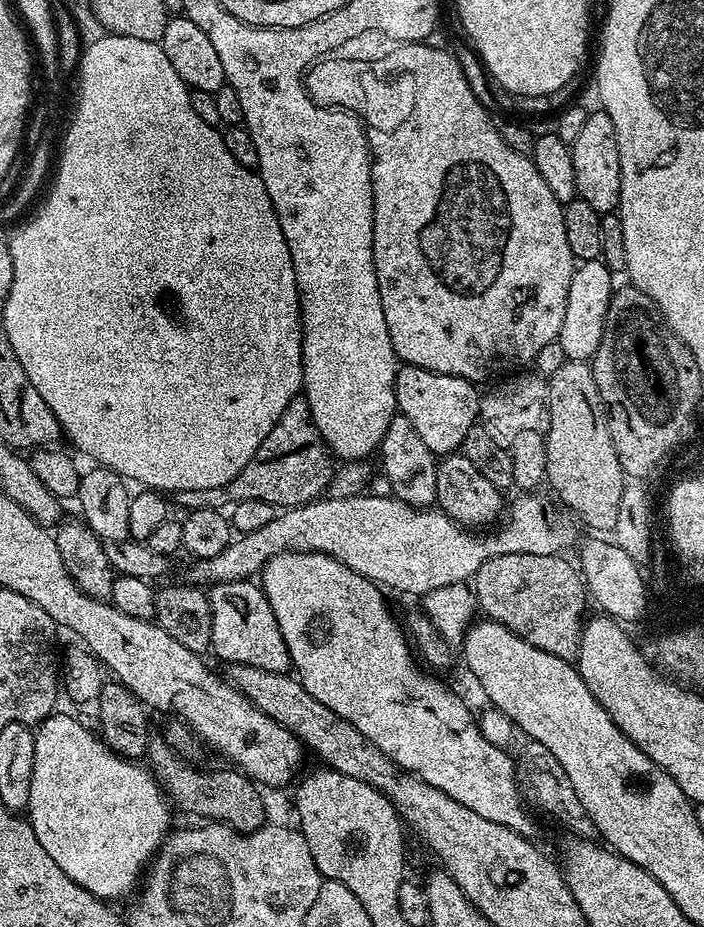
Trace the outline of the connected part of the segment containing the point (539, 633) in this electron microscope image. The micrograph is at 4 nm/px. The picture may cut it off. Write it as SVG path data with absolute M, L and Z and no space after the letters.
M502 554L490 558L476 572L474 593L479 611L487 619L506 626L530 646L572 662L579 657L580 636L586 623L586 585L577 565L562 557Z

